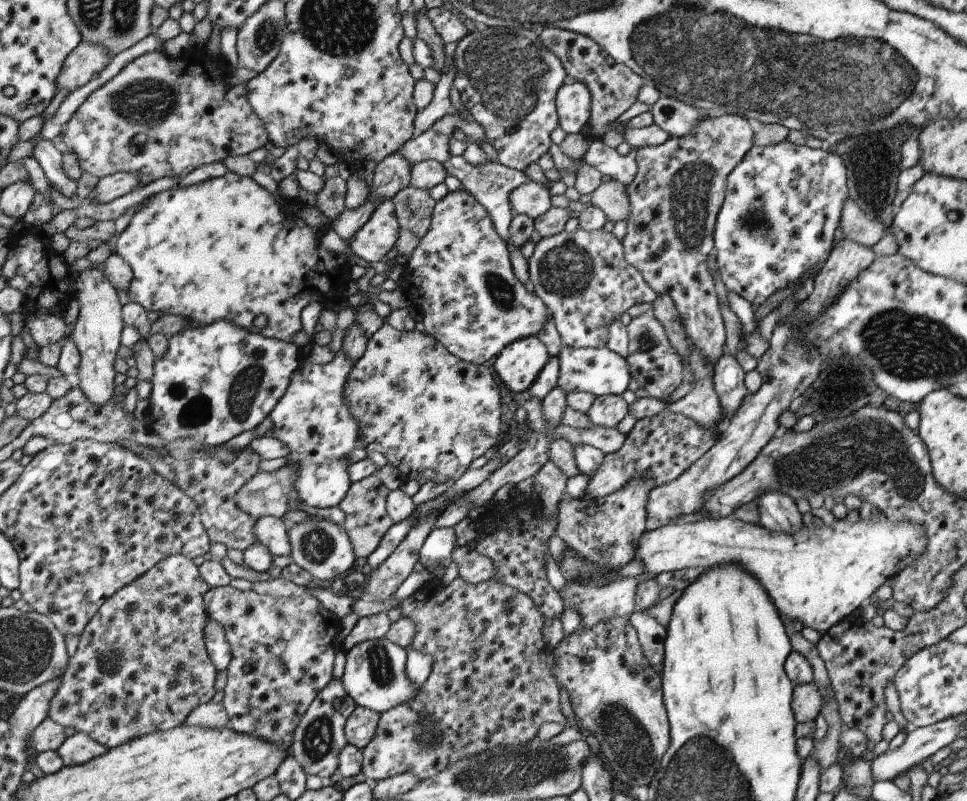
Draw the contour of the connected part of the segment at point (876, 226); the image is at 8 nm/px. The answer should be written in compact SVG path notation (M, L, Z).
M848 197L842 208L839 228L842 228L844 238L871 248L887 232L885 223L889 224L888 218L868 219L866 214Z

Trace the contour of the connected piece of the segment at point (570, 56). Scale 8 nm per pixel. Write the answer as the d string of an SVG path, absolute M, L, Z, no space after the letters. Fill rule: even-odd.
M548 27L540 34L540 41L561 61L570 78L588 88L591 95L591 114L586 125L589 127L589 139L602 138L611 130L612 123L616 123L622 114L638 101L640 88L646 81L630 68L616 63L589 37L565 29Z

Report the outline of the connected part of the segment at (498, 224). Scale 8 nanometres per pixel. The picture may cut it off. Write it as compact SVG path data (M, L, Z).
M452 155L451 158L443 165L447 175L456 177L475 200L488 212L492 220L496 233L502 241L508 242L510 237L510 226L514 218L514 211L509 202L509 195L521 185L529 182L528 176L524 171L518 171L494 162L494 160L486 160L478 166L473 166L462 155Z

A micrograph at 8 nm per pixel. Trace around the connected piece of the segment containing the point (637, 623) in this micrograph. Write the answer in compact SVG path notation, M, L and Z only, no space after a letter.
M635 611L628 617L631 626L636 630L644 657L656 673L662 673L665 656L667 628L661 626L644 611Z

